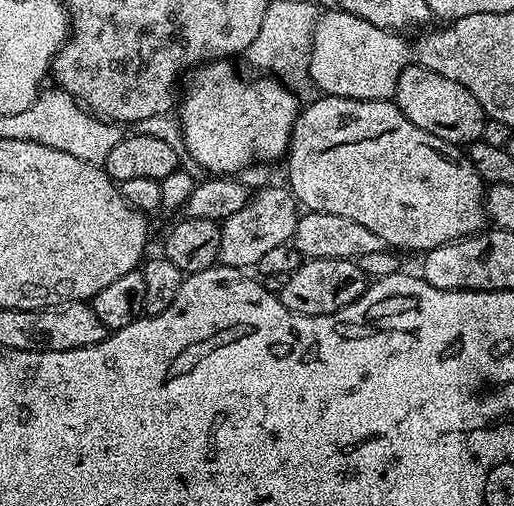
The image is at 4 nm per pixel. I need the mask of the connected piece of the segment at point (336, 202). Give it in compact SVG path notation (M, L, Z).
M327 95L317 98L299 110L286 154L287 188L305 210L346 215L346 219L354 219L354 223L374 231L385 246L396 251L427 251L448 241L471 237L485 228L486 185L461 146L422 131L391 100L363 101Z

